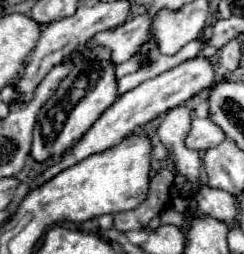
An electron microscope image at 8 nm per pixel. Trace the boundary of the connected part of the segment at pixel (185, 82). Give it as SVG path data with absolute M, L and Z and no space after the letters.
M197 55L197 57L193 57L193 59L185 61L185 63L181 63L179 67L175 67L175 69L171 69L171 71L165 71L165 73L153 77L153 79L147 79L147 81L143 81L141 85L137 85L135 89L131 89L131 91L119 95L117 101L95 121L95 125L71 147L71 151L65 153L55 165L47 167L47 169L31 183L29 189L41 187L43 183L47 183L49 179L53 179L53 177L55 177L57 173L61 173L63 169L67 169L67 167L71 167L71 165L75 165L75 163L79 163L79 161L83 161L83 159L95 155L95 153L103 153L103 151L107 151L107 149L113 149L113 147L119 145L125 137L129 137L133 131L137 131L139 127L143 127L143 125L149 123L151 119L155 119L155 117L163 115L165 111L169 111L169 109L173 109L173 107L185 103L185 101L191 99L197 91L211 87L211 85L215 83L215 71L217 71L217 67L215 67L205 55Z

